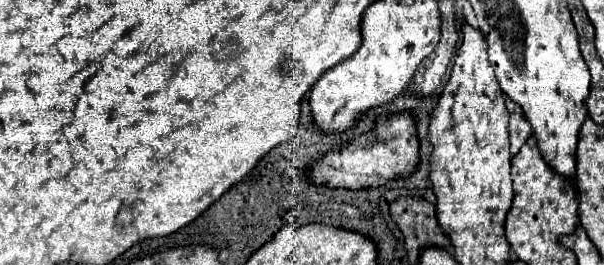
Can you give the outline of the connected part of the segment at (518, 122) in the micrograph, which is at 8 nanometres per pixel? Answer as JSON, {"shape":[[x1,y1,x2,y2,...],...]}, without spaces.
{"shape":[[505,100,507,104,507,112,509,112,509,138,511,138,511,156,515,156,519,152,519,148,527,142,527,138,531,136,531,126,525,120,519,104,515,104,513,100]]}

